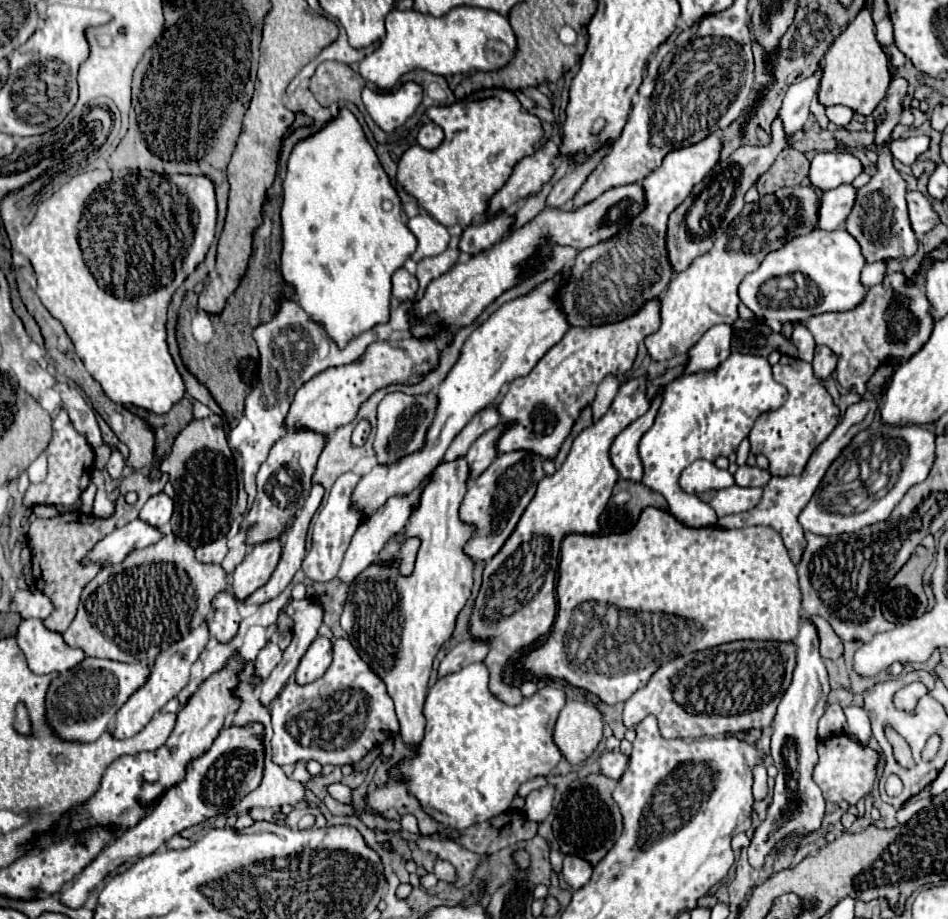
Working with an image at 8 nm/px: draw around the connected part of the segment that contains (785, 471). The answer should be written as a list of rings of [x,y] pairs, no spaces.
[[[783,355],[777,365],[773,365],[773,377],[787,389],[787,401],[765,415],[759,415],[753,431],[749,433],[751,451],[755,455],[763,453],[769,459],[771,475],[799,475],[809,461],[809,455],[817,445],[821,445],[839,423],[839,407],[833,403],[829,391],[813,375],[811,363],[795,357]]]

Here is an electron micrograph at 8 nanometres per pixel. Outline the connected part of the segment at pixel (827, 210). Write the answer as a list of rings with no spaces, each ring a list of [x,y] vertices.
[[[843,183],[831,191],[825,191],[821,197],[819,211],[819,227],[825,231],[835,231],[845,225],[849,211],[853,209],[857,197],[857,189],[851,183]]]

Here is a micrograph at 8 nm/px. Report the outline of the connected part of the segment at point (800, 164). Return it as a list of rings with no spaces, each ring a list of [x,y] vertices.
[[[785,147],[773,167],[769,167],[769,171],[765,175],[759,177],[757,181],[757,189],[759,195],[767,195],[777,191],[779,187],[793,187],[793,185],[801,185],[801,181],[809,175],[809,161],[803,153],[799,153],[793,147]]]

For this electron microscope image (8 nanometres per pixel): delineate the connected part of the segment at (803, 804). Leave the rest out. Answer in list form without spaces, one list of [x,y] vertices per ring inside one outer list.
[[[801,617],[801,629],[795,639],[795,671],[789,689],[785,691],[775,719],[773,719],[773,737],[771,737],[771,757],[779,769],[773,787],[773,803],[767,811],[767,819],[757,827],[755,837],[749,845],[749,863],[761,867],[765,857],[789,835],[793,833],[811,833],[819,829],[825,815],[825,799],[821,789],[813,781],[811,773],[817,763],[817,721],[825,711],[825,701],[829,695],[829,677],[827,667],[819,655],[819,635],[817,627],[809,617]]]

